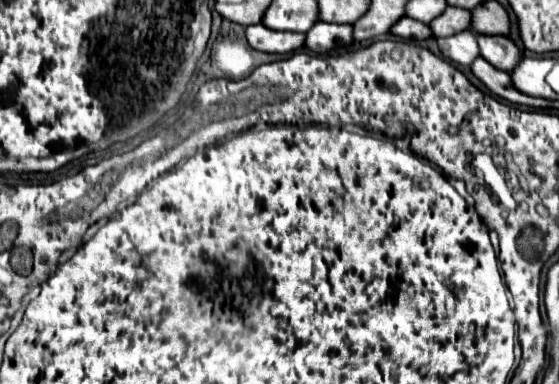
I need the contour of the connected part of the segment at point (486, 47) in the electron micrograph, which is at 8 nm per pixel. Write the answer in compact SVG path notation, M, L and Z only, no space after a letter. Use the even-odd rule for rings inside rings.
M480 34L478 46L480 46L480 56L500 70L510 72L516 66L516 60L520 60L518 48L506 36L484 36L484 34Z

